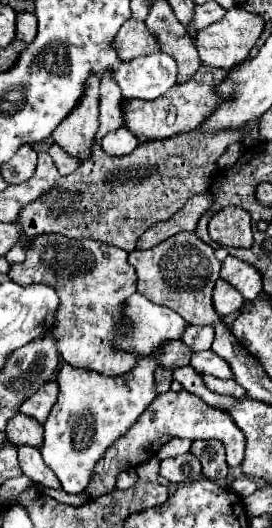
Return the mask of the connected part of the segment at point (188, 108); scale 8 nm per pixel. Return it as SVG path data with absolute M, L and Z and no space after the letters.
M202 66L196 72L196 76L190 78L186 84L176 84L174 88L170 88L170 92L162 94L156 100L132 100L130 104L126 104L126 108L122 108L126 128L130 128L138 138L150 138L150 140L162 140L174 134L194 130L216 108L218 96L214 94L214 90L226 78L226 74L228 70L224 68Z

